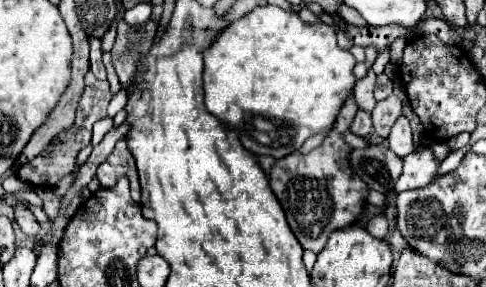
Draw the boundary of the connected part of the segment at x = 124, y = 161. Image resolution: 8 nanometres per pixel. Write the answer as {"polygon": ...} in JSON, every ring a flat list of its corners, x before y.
{"polygon":[[121,139,113,153,99,165,97,169,97,179,101,181,103,189,109,189,117,183,119,177,127,177,131,181,131,193,133,199,139,203,141,201,141,193,139,193,139,177,137,177,137,169,135,169,135,159,131,157,125,139]]}

